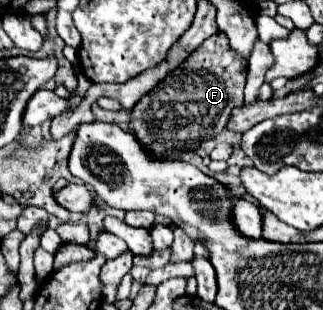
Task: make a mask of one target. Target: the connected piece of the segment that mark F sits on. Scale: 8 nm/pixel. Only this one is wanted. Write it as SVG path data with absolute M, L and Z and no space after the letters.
M223 32L213 34L207 38L195 52L189 54L189 58L179 64L179 68L171 70L151 92L147 92L133 108L131 108L131 118L129 118L129 128L139 140L139 144L153 156L167 160L167 154L183 152L183 150L193 150L201 142L215 138L221 134L229 122L231 110L235 106L243 104L243 88L245 88L245 76L247 76L247 60L231 50L229 40Z

